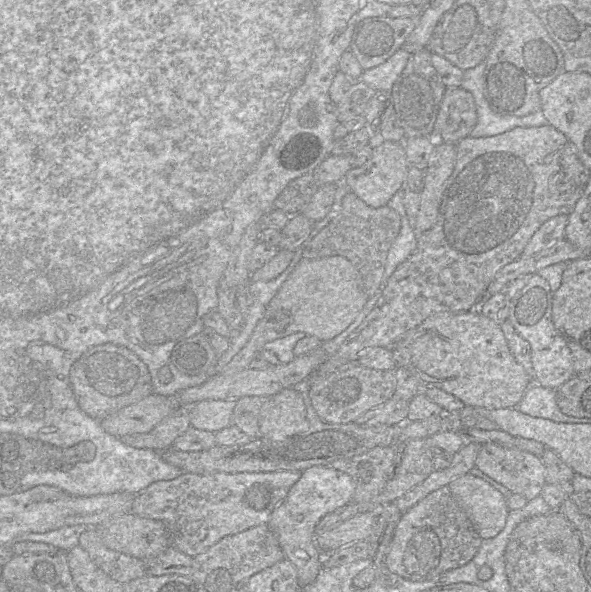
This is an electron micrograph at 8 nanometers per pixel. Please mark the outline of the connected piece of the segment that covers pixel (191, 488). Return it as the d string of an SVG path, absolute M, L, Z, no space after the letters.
M302 471L183 473L174 480L155 482L135 495L131 513L163 522L170 535L170 545L194 558L226 536L268 524L272 512L301 475Z

